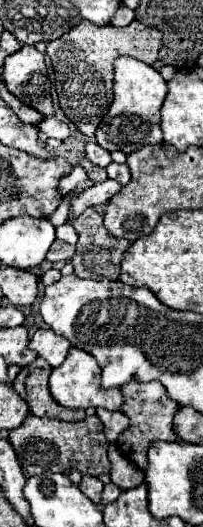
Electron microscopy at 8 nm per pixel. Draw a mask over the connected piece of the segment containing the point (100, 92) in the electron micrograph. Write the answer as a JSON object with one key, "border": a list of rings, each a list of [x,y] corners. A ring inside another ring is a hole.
{"border":[[[80,22],[62,38],[48,42],[46,54],[52,60],[54,84],[58,92],[58,104],[62,112],[74,122],[74,126],[84,134],[92,136],[102,116],[112,104],[112,62],[116,56],[136,56],[138,60],[152,64],[158,60],[158,50],[162,46],[162,34],[154,26],[142,22],[130,22],[126,28],[114,28],[110,24],[96,26],[92,22]]]}

